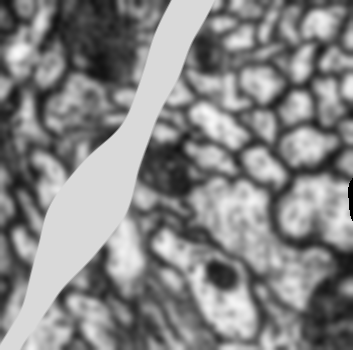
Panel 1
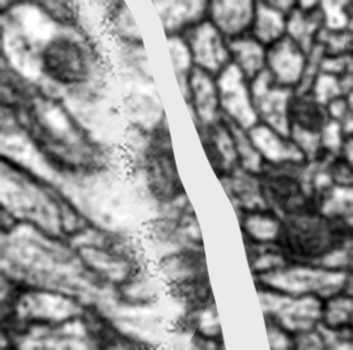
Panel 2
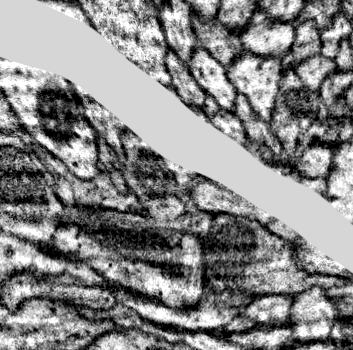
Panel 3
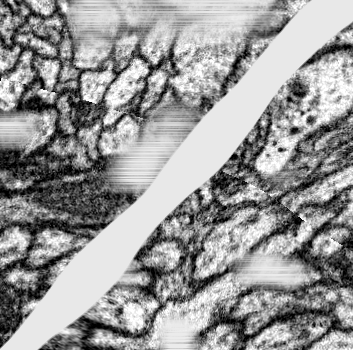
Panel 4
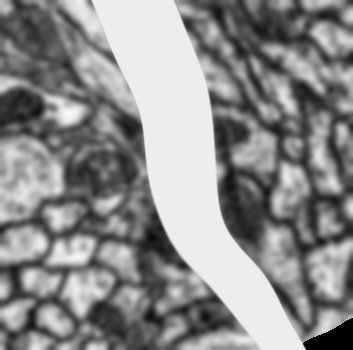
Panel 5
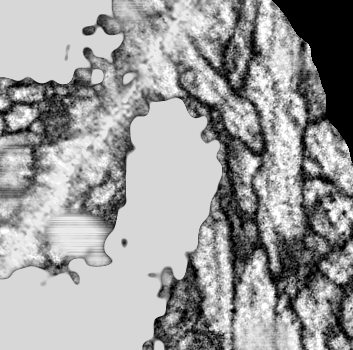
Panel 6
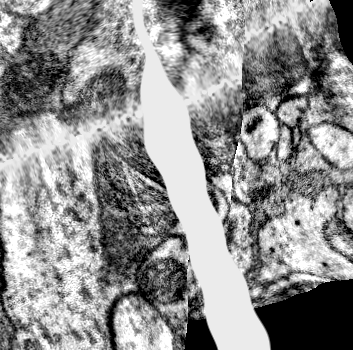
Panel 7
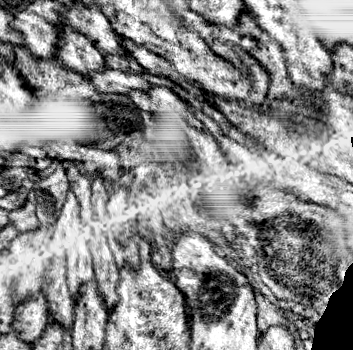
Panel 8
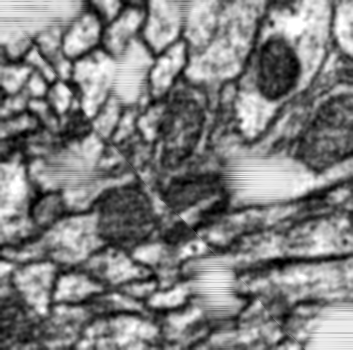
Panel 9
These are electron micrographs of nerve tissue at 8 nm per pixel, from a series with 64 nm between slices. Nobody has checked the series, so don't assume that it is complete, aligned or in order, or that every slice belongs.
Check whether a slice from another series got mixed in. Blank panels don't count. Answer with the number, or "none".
7

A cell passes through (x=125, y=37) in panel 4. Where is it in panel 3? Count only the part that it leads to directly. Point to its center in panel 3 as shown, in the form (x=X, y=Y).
(x=220, y=41)

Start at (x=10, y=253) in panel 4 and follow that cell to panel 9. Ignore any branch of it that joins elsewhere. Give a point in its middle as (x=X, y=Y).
(x=35, y=283)

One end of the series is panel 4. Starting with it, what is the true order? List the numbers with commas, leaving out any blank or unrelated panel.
4, 1, 2, 6, 5, 9, 8, 3

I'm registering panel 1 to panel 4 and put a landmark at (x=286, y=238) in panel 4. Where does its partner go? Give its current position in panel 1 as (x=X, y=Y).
(x=100, y=266)

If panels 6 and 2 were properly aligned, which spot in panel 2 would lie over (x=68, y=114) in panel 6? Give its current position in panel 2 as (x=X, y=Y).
(x=306, y=126)

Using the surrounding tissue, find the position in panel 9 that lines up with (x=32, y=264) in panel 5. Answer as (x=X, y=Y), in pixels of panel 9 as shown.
(x=141, y=33)

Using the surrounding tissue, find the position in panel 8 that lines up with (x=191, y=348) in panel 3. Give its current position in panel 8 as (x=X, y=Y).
(x=165, y=62)

